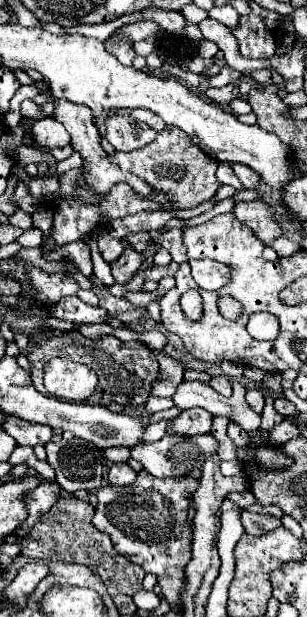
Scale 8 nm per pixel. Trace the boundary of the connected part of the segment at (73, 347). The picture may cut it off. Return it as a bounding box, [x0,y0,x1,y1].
[28,332,158,406]

